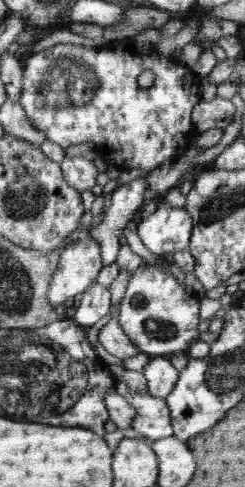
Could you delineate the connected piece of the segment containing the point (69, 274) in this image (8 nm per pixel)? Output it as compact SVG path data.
M84 233L60 255L47 294L48 302L53 307L84 292L101 274L102 256L95 241L90 234Z

